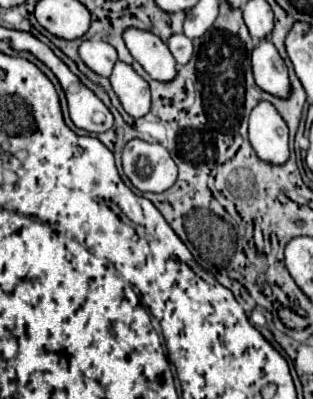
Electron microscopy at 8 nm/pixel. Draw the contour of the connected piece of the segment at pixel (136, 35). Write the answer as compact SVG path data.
M128 28L124 32L124 42L150 78L158 82L172 82L176 78L176 60L158 36L146 30Z

